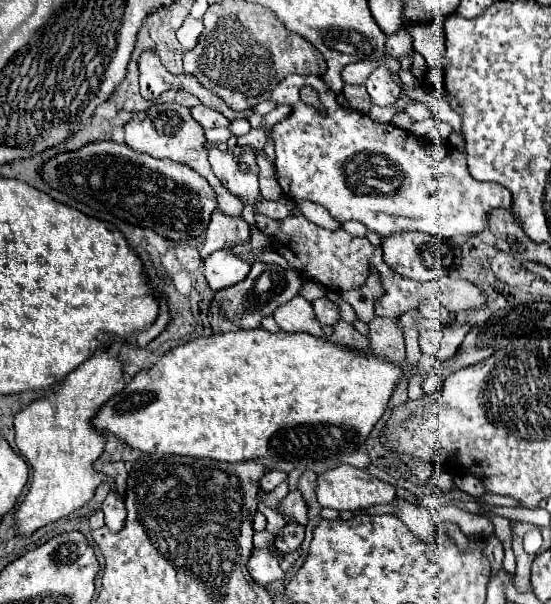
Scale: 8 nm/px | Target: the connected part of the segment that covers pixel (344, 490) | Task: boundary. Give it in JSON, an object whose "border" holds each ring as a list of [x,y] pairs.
{"border":[[[340,464],[324,474],[318,476],[318,486],[316,486],[316,496],[318,502],[326,508],[334,508],[334,510],[348,510],[348,512],[360,512],[366,510],[370,506],[378,506],[378,504],[390,504],[396,498],[394,486],[388,482],[382,482],[378,478],[372,478],[370,474],[366,474],[366,470],[350,466],[350,464]]]}

